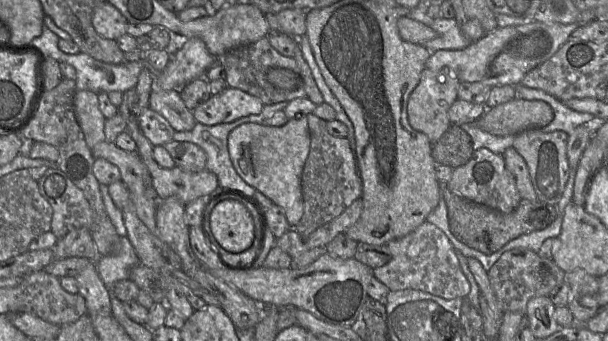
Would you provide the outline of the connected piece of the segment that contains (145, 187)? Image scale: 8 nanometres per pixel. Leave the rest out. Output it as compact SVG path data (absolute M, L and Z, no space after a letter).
M107 141L96 144L91 153L93 157L103 158L118 167L121 180L126 184L137 216L156 235L156 213L159 197L153 186L148 168L135 152L118 148Z

